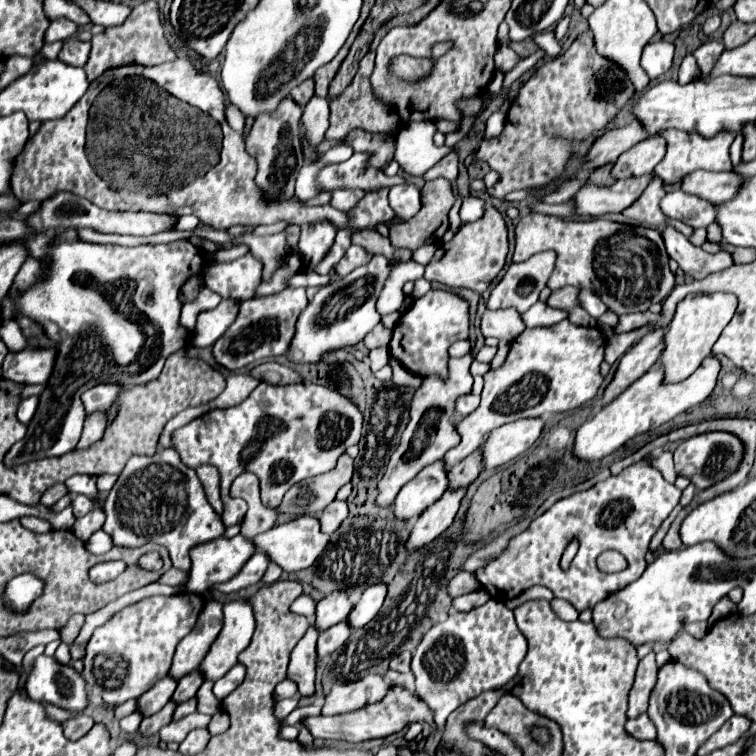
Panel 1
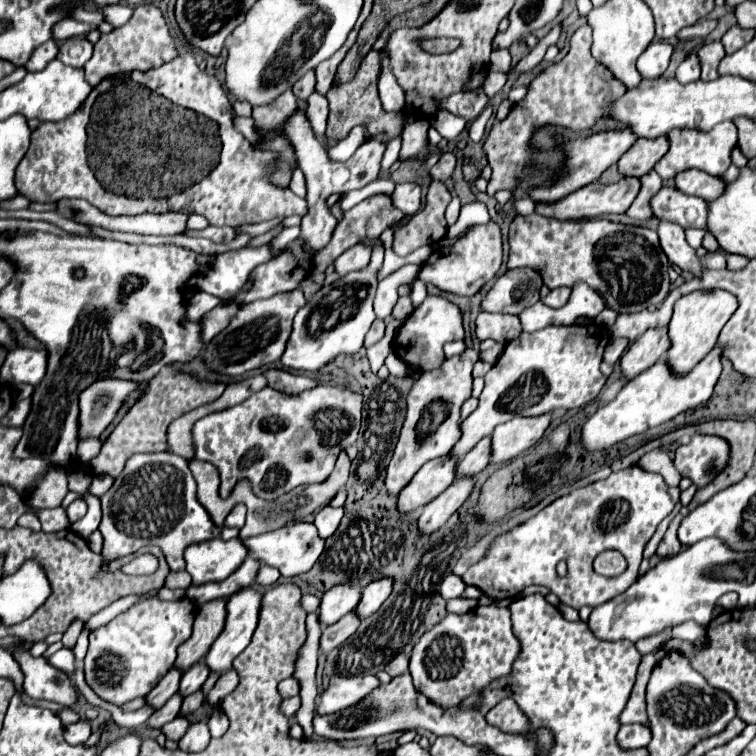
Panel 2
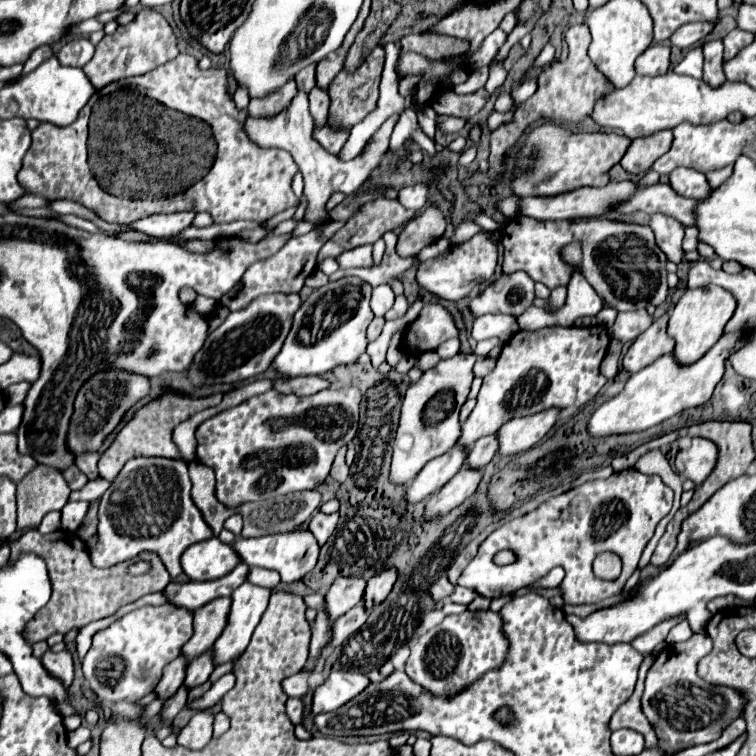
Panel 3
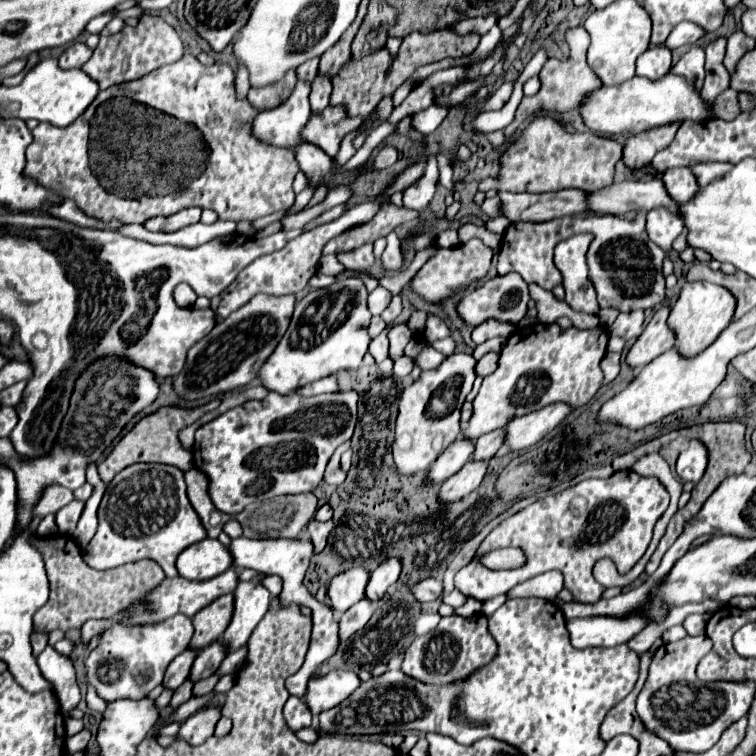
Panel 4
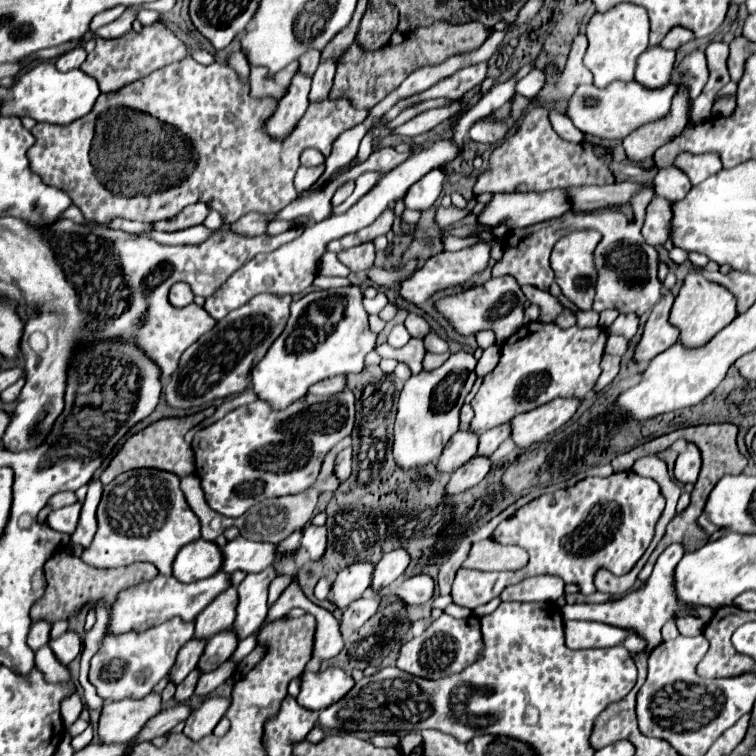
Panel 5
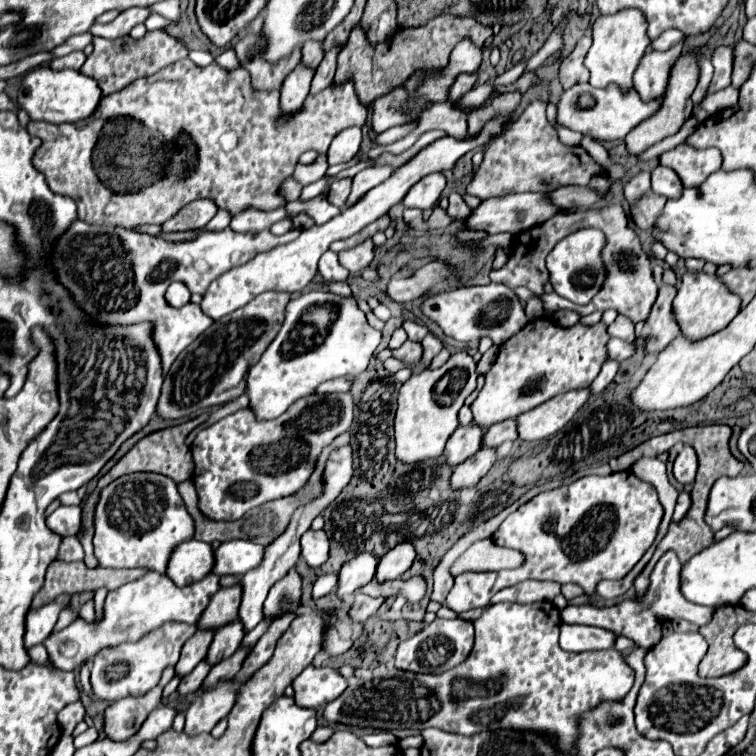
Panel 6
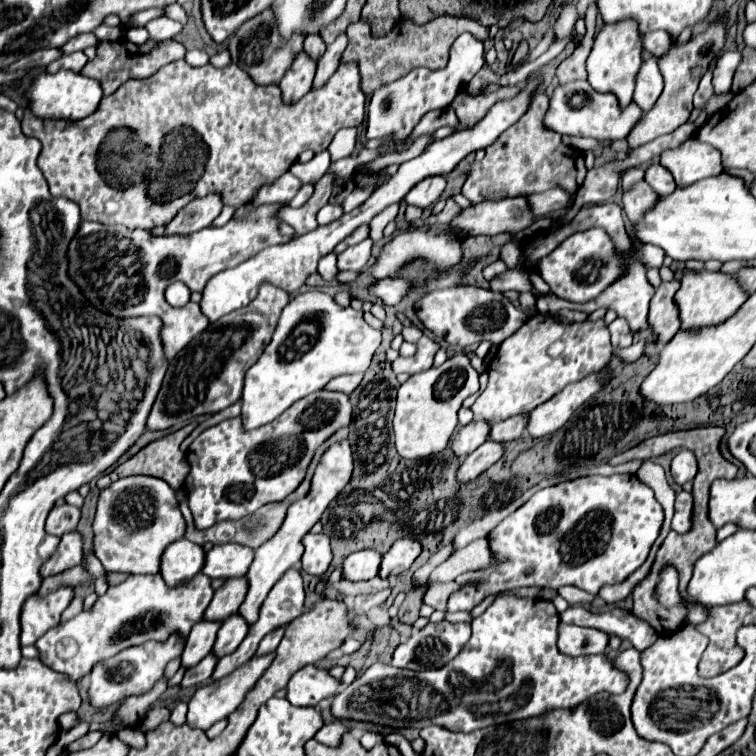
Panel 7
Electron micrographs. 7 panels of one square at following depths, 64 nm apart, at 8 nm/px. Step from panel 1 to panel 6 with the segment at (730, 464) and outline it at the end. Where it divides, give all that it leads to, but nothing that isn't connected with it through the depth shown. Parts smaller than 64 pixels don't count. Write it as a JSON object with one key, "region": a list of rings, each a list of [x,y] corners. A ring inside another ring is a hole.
{"region":[[[684,446],[684,450],[682,450],[682,452],[678,454],[678,458],[674,460],[674,478],[676,478],[680,484],[694,482],[696,470],[698,470],[696,450],[694,450],[692,446]]]}

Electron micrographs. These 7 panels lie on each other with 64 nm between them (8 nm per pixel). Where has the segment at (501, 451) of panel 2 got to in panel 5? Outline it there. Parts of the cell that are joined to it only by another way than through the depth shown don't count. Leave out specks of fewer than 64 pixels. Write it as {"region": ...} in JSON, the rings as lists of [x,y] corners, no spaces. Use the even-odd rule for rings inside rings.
{"region":[[[556,398],[536,410],[518,414],[510,426],[512,434],[510,438],[518,448],[528,448],[534,442],[544,440],[548,434],[558,430],[562,424],[566,424],[572,414],[578,408],[578,400],[568,400],[568,398]]]}

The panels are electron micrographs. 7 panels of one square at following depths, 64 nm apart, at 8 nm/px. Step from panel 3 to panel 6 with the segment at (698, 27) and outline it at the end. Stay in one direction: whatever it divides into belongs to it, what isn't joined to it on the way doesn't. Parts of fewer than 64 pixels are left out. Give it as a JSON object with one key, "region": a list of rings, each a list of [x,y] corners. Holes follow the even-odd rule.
{"region":[[[666,30],[666,32],[662,32],[662,34],[652,42],[652,48],[654,48],[654,50],[668,50],[668,48],[672,48],[674,44],[682,42],[684,38],[686,38],[686,34],[680,32],[680,30]]]}

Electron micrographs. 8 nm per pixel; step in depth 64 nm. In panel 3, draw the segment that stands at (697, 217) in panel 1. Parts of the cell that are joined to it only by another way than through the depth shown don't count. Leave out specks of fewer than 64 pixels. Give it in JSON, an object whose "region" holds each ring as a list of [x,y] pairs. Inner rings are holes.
{"region":[[[660,182],[650,188],[638,188],[632,200],[618,204],[614,208],[616,214],[632,214],[636,210],[648,212],[648,214],[666,214],[674,220],[680,220],[684,226],[696,226],[696,204],[698,200],[688,200],[684,196],[676,196],[672,192],[672,186],[666,182]]]}

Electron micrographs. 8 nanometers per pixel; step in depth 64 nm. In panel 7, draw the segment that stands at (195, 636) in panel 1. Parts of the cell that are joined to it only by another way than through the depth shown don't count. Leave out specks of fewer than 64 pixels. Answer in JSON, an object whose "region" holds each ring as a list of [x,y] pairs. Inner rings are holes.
{"region":[[[232,578],[224,584],[224,588],[214,592],[212,604],[204,612],[204,620],[224,622],[228,616],[238,614],[238,608],[246,596],[248,582],[246,578]]]}

